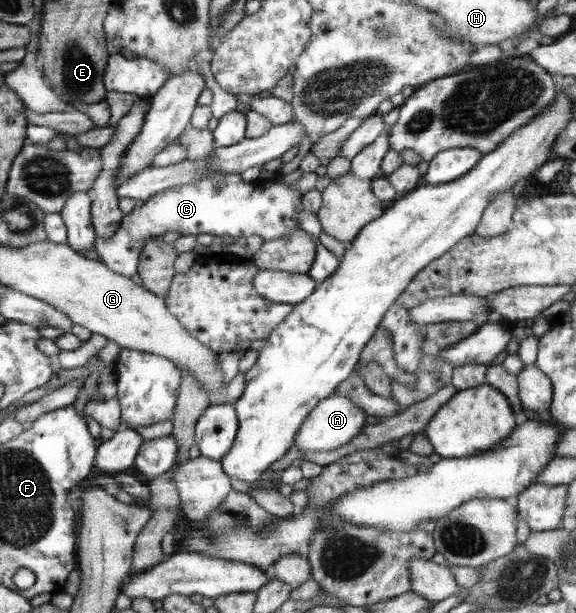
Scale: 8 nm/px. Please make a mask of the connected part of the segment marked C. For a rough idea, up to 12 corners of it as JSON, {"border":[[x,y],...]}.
{"border":[[240,172],[162,191],[93,247],[138,273],[150,236],[289,236],[303,193]]}

